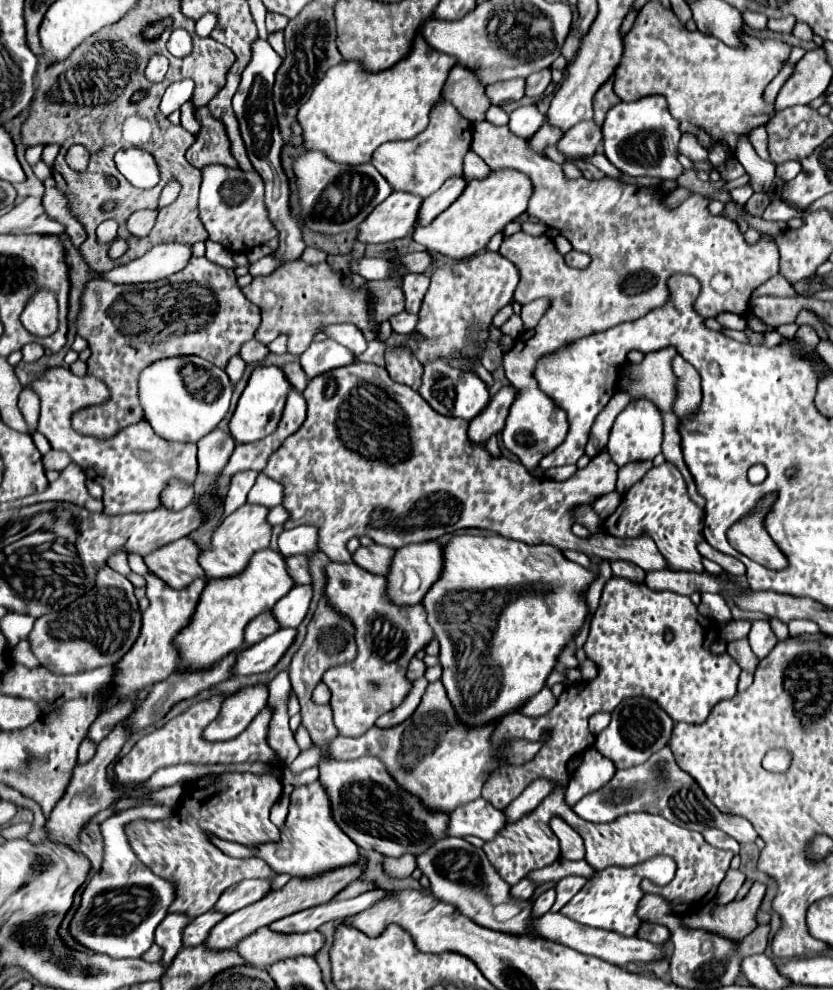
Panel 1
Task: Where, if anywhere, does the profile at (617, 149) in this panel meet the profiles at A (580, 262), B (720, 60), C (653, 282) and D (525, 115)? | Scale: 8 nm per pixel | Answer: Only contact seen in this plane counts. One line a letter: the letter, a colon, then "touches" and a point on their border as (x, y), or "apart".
A: apart
B: touches (666, 103)
C: touches (667, 179)
D: apart

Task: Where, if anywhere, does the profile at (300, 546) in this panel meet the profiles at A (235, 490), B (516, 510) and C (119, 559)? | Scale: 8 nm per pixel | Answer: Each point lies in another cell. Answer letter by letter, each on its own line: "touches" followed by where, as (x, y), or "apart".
A: apart
B: touches (308, 524)
C: apart

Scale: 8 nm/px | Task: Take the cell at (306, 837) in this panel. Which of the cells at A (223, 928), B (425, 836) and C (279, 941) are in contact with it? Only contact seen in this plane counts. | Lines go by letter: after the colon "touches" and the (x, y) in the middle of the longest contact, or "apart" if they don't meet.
A: touches (325, 872)
B: touches (333, 819)
C: apart

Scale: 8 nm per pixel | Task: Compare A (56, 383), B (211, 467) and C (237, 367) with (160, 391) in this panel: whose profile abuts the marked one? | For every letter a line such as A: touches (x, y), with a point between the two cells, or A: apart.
A: touches (166, 438)
B: touches (207, 434)
C: touches (228, 376)

